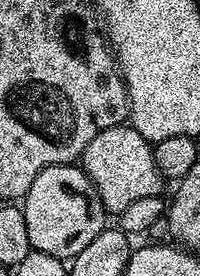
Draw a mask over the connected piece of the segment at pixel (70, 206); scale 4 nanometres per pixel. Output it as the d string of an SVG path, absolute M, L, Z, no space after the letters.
M79 164L46 167L30 183L28 194L22 199L26 215L26 231L37 253L51 257L76 257L106 228L106 210L92 180Z

